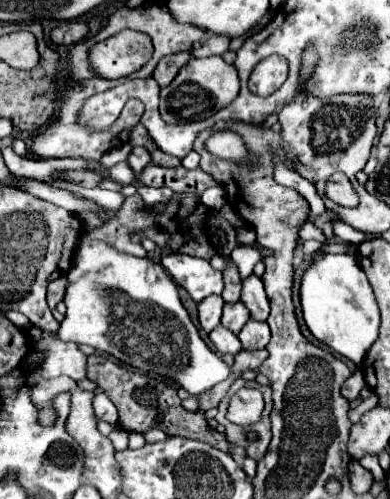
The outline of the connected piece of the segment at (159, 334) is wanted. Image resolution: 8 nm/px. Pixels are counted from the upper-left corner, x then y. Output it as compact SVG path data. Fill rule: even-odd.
M85 232L71 260L71 270L67 272L63 302L67 314L55 332L55 338L63 342L93 346L121 364L177 384L191 396L211 390L233 374L231 366L227 366L201 338L179 300L171 276L151 258L119 252L107 242L91 240Z

